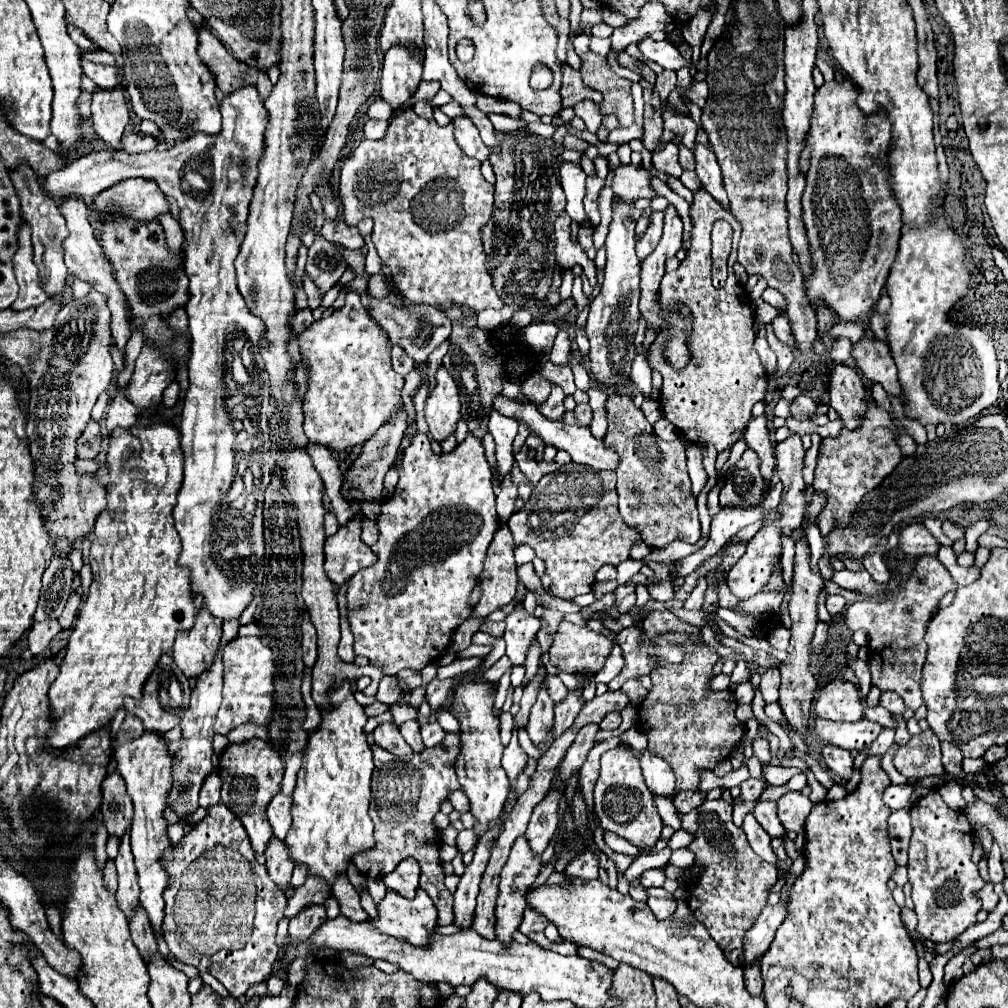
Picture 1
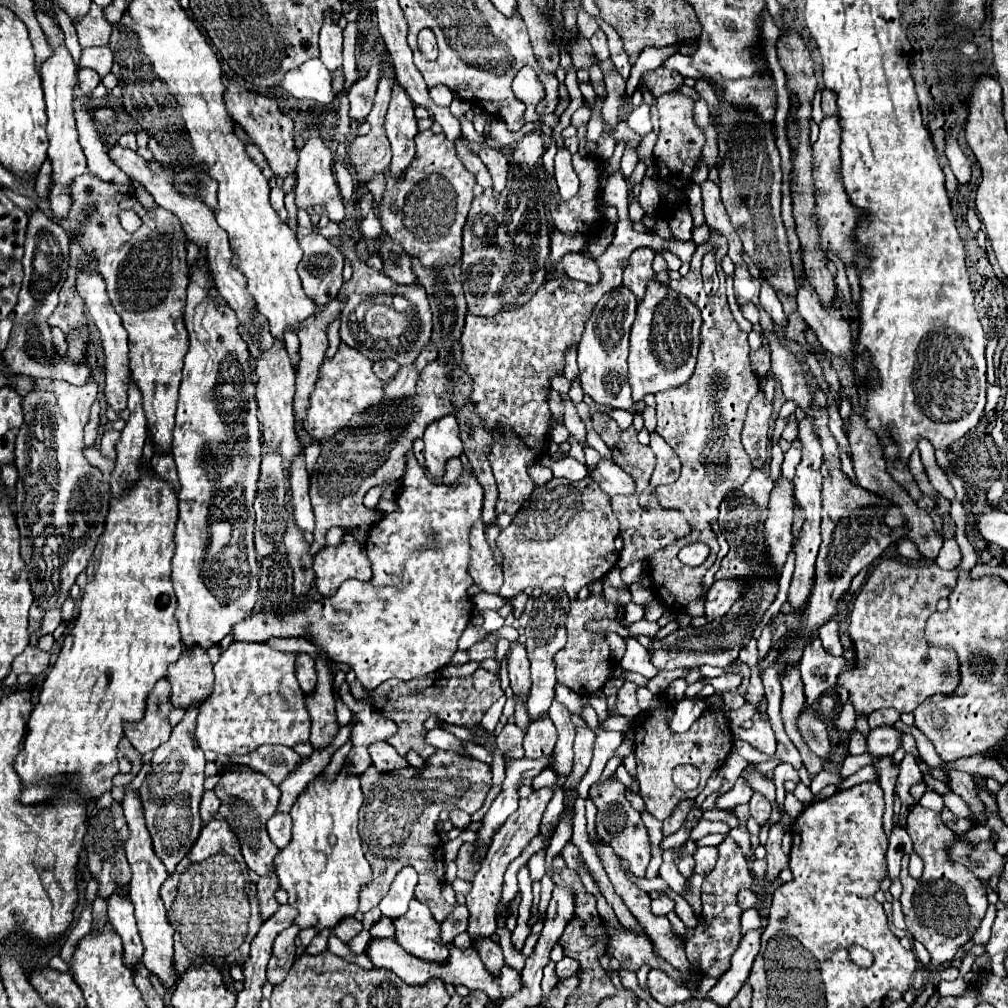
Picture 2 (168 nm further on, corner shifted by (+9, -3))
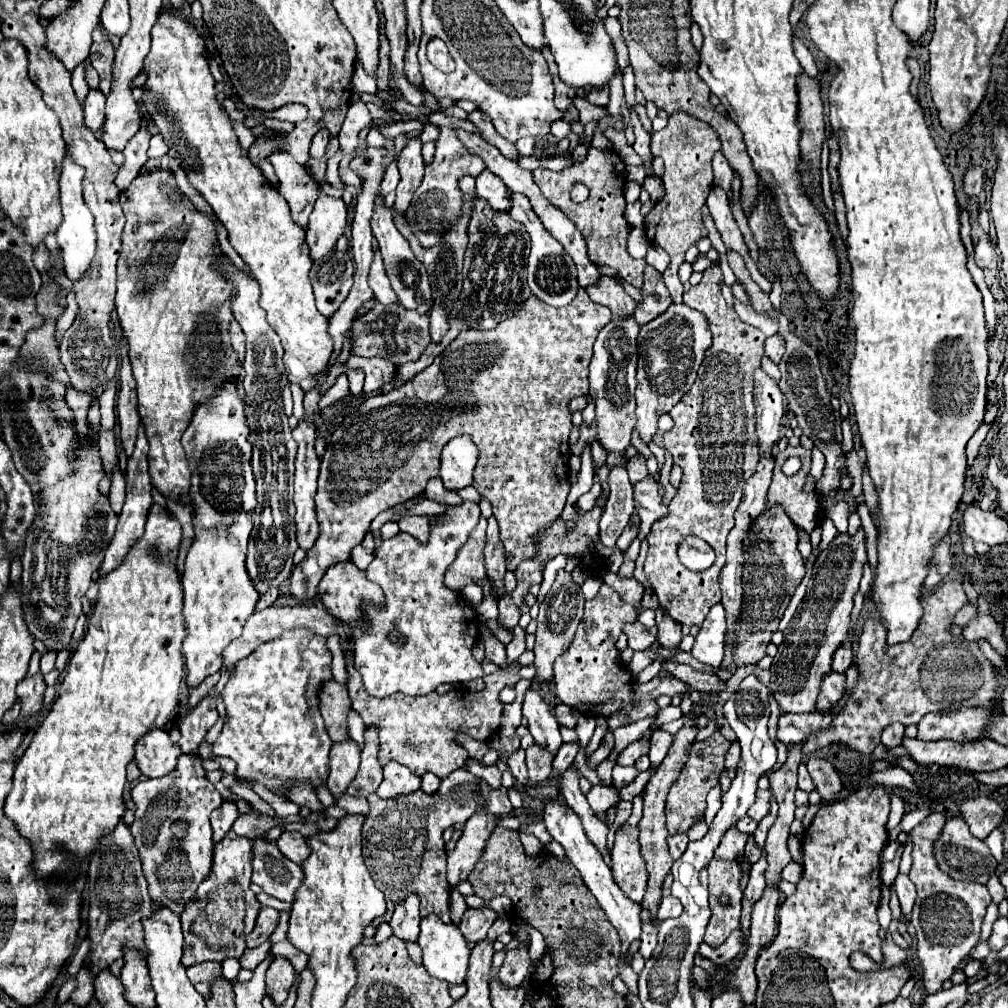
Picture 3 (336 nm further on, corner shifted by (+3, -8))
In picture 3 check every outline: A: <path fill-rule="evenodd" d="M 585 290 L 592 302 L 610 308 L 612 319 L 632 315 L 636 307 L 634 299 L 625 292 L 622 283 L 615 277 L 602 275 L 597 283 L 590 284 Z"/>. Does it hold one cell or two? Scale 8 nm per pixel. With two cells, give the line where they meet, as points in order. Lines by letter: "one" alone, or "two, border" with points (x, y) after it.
A: one

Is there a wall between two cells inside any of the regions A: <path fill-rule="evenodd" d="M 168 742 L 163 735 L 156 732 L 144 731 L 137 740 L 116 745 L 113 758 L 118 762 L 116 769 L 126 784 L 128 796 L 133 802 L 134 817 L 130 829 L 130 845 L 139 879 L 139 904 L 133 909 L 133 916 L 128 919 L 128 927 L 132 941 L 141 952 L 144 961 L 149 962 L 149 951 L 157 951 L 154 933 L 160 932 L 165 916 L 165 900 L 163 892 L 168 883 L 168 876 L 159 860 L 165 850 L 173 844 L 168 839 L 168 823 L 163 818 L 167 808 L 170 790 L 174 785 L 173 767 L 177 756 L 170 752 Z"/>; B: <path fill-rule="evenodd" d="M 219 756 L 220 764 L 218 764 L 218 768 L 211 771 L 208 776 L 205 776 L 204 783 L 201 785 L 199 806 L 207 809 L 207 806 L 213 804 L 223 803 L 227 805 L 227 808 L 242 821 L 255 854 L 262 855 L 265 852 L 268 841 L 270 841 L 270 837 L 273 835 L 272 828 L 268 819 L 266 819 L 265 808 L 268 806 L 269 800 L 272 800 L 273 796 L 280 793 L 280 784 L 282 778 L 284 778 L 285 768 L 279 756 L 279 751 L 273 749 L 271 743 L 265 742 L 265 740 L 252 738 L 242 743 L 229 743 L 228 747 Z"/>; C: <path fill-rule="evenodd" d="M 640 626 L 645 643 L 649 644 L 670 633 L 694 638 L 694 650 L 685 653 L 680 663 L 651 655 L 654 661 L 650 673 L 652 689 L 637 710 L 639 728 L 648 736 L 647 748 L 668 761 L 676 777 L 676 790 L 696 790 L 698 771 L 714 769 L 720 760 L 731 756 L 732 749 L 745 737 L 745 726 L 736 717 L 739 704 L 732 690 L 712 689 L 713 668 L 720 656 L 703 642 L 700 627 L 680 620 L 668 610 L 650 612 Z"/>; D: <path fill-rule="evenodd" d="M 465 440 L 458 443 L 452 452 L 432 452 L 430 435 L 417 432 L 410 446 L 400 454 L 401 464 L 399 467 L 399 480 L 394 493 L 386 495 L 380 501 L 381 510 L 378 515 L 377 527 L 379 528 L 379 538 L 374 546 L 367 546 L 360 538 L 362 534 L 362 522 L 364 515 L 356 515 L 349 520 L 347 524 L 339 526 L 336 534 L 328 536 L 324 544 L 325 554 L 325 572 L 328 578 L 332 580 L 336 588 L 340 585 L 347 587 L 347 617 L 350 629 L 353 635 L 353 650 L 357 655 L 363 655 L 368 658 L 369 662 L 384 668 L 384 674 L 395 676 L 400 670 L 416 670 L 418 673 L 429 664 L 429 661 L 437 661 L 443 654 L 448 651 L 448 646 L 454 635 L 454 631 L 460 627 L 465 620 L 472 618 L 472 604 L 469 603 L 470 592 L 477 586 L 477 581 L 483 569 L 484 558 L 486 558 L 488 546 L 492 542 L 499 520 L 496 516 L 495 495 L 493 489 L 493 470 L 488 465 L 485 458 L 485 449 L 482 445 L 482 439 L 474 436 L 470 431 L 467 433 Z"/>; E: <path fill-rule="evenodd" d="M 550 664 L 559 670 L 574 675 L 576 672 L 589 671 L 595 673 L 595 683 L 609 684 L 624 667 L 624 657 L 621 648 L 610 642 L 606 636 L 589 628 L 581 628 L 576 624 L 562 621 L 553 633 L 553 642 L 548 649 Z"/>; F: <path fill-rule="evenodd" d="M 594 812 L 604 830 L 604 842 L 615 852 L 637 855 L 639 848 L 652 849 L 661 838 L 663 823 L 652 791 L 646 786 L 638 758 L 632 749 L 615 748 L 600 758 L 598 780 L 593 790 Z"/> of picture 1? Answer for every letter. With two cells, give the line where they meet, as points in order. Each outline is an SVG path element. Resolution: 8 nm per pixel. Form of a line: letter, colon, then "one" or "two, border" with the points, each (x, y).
A: two, border (139, 902), (147, 914), (151, 927), (155, 931)
B: two, border (216, 770), (221, 780), (221, 802)
C: one
D: two, border (371, 547), (370, 549), (376, 557), (375, 561), (359, 570), (346, 584)
E: two, border (613, 644), (605, 656), (601, 668), (595, 673)
F: two, border (604, 830), (613, 831), (639, 847)

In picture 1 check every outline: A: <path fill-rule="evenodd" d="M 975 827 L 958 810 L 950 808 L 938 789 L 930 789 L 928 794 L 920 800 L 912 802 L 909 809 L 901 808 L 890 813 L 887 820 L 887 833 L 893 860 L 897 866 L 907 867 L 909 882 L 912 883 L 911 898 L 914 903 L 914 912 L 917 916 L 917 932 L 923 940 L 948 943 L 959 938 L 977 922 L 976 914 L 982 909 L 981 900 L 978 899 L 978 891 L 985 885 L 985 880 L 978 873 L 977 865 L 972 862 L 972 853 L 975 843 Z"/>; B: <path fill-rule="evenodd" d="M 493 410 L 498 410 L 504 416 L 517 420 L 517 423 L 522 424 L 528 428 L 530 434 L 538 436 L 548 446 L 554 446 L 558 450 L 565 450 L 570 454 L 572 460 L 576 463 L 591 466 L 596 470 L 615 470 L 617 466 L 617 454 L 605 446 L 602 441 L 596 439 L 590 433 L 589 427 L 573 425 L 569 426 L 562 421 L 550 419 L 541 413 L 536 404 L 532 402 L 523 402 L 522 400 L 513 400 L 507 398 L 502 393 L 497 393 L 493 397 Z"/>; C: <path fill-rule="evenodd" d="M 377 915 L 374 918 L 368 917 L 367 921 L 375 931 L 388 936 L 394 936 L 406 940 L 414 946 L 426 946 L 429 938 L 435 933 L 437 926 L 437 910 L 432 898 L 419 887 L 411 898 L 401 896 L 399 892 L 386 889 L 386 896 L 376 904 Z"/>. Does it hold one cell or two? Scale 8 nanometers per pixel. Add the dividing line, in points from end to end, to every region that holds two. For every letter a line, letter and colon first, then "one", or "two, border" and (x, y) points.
A: two, border (909, 809), (908, 814), (910, 816), (912, 833), (908, 841), (907, 866)
B: one
C: one

